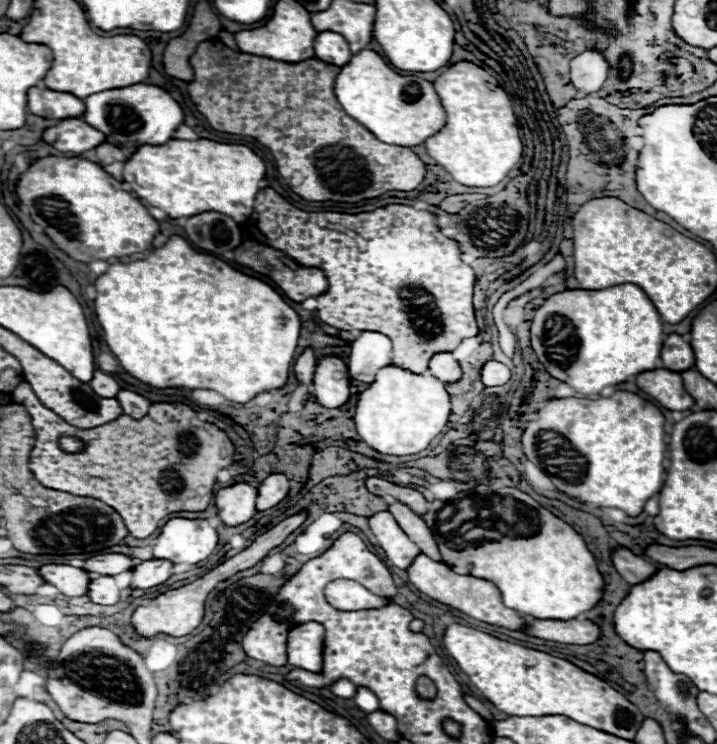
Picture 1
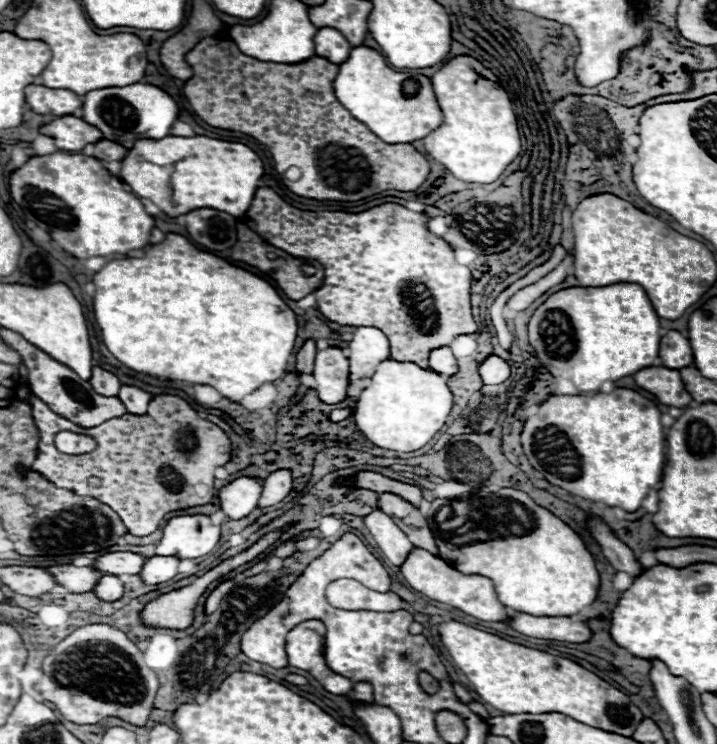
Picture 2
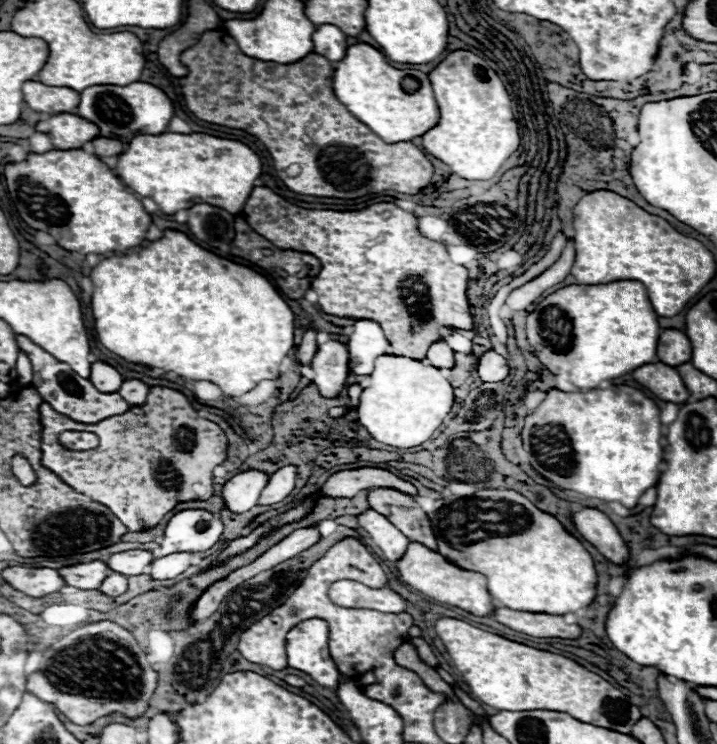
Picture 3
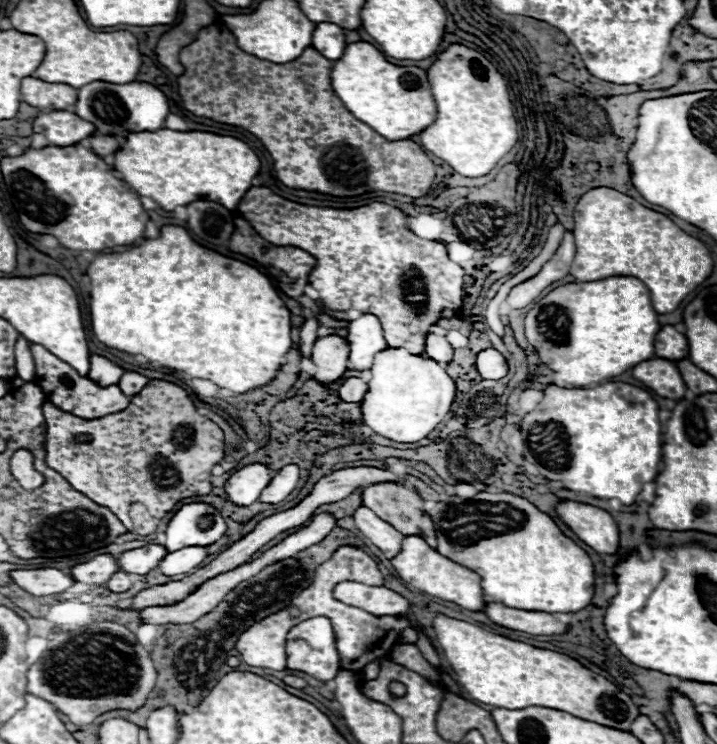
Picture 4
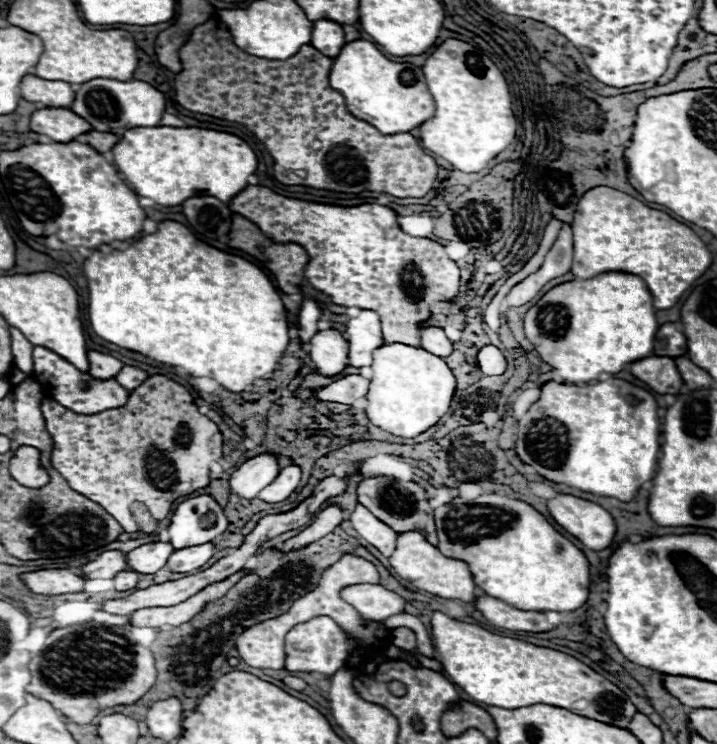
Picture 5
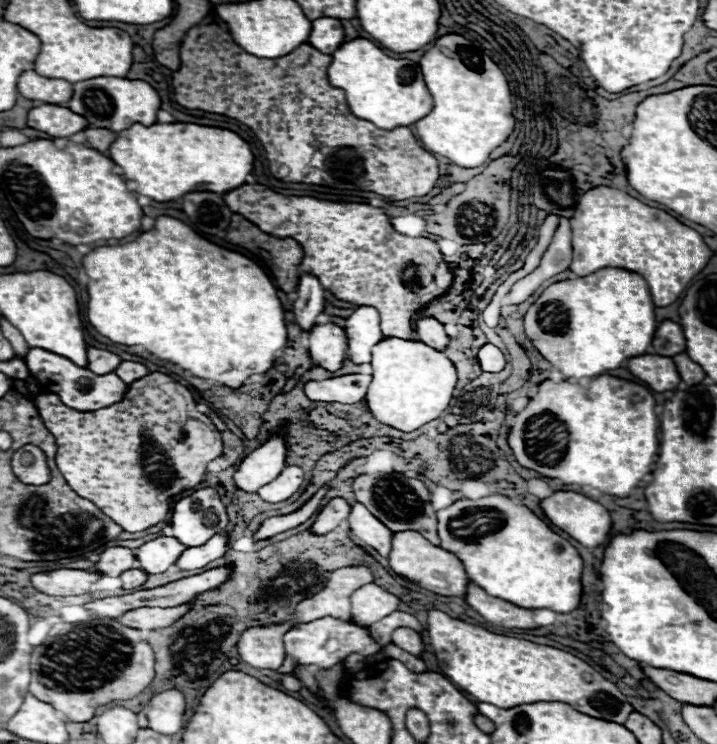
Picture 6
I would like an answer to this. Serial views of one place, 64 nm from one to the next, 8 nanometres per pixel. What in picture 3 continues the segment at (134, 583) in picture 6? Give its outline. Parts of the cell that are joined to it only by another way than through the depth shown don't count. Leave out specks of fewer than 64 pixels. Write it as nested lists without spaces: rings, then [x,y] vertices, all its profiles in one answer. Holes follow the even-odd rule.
[[[114,572],[114,574],[110,574],[106,578],[106,582],[102,582],[102,588],[100,590],[104,594],[108,594],[108,596],[120,596],[120,594],[126,592],[126,588],[128,588],[128,578]]]

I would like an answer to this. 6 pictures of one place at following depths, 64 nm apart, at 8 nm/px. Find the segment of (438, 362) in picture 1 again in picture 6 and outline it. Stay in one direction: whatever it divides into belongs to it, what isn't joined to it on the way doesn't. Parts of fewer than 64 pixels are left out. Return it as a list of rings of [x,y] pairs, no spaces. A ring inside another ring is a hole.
[[[426,316],[426,318],[418,318],[416,322],[416,332],[418,336],[428,344],[428,346],[434,346],[436,350],[444,350],[448,346],[448,336],[444,332],[444,326],[432,318],[432,316]]]

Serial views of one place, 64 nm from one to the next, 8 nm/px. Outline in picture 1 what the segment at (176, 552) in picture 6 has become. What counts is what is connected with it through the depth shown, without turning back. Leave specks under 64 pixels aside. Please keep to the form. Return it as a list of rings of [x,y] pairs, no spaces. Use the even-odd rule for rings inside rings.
[[[100,554],[94,558],[88,558],[84,564],[84,570],[92,574],[102,574],[102,576],[116,576],[120,572],[130,572],[134,570],[134,562],[126,554]]]

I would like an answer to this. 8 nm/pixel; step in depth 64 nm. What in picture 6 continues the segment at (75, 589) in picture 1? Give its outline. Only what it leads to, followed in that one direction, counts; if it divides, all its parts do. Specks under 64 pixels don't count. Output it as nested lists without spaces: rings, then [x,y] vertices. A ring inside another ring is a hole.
[[[106,548],[100,554],[100,560],[96,562],[96,570],[106,576],[120,576],[122,572],[134,568],[138,564],[138,558],[132,548]]]

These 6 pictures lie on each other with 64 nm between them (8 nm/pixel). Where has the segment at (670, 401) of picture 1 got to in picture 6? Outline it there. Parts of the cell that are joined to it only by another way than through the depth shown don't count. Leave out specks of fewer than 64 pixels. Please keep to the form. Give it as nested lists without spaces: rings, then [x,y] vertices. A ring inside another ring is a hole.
[[[642,354],[638,358],[630,358],[626,362],[628,370],[644,380],[652,390],[664,392],[664,390],[674,390],[680,382],[680,374],[668,356],[658,356],[658,354]]]

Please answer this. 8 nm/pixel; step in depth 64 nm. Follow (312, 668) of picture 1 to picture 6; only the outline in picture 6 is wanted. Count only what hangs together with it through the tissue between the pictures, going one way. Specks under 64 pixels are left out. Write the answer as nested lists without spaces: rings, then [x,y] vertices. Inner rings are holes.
[[[330,616],[290,628],[284,634],[284,642],[286,642],[286,660],[282,668],[278,668],[280,674],[290,674],[294,670],[294,664],[306,664],[306,666],[316,664],[318,668],[332,668],[336,662],[344,660],[352,652],[358,652],[364,656],[378,652],[378,644],[374,642],[374,638],[370,636],[366,628],[352,622],[338,620],[338,618],[330,618]]]

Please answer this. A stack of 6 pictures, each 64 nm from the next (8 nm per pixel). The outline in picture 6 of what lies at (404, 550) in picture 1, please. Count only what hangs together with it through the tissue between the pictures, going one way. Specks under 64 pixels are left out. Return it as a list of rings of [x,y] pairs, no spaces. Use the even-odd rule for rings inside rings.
[[[356,502],[352,506],[352,512],[346,518],[350,532],[360,538],[362,542],[366,542],[368,546],[372,546],[378,554],[386,556],[390,554],[390,538],[392,538],[392,530],[388,530],[386,526],[382,526],[382,522],[378,522],[378,518],[374,518],[366,506],[362,506],[360,502]]]

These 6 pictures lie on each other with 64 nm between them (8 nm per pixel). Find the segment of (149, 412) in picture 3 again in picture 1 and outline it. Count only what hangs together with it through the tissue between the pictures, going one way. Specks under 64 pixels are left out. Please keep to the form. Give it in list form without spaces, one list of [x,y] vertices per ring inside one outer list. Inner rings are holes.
[[[22,382],[12,392],[12,400],[26,406],[26,410],[30,412],[30,418],[32,418],[32,426],[36,430],[36,444],[34,444],[34,450],[30,452],[28,466],[30,466],[32,474],[38,478],[38,482],[42,482],[44,486],[54,488],[54,490],[102,500],[104,504],[108,504],[122,516],[128,532],[136,538],[148,538],[150,534],[154,534],[154,530],[160,526],[160,520],[170,512],[204,510],[214,496],[216,472],[222,468],[228,468],[232,464],[234,446],[232,446],[230,438],[226,436],[226,432],[210,422],[198,420],[196,412],[190,406],[180,404],[180,402],[154,402],[150,406],[150,412],[146,418],[134,420],[134,418],[122,414],[120,418],[116,418],[112,422],[82,430],[82,428],[74,428],[72,424],[62,420],[58,414],[48,410],[42,402],[38,402],[36,394],[32,392],[32,388],[26,382]],[[60,434],[76,436],[76,438],[88,442],[88,448],[84,452],[66,454],[58,446]]]

